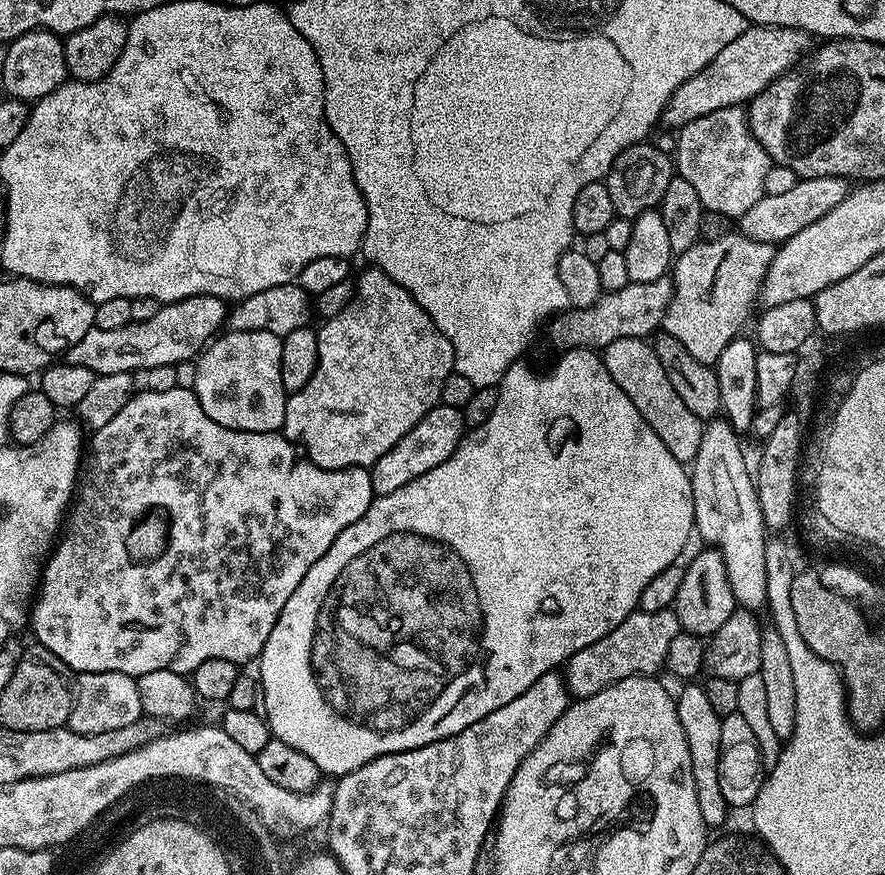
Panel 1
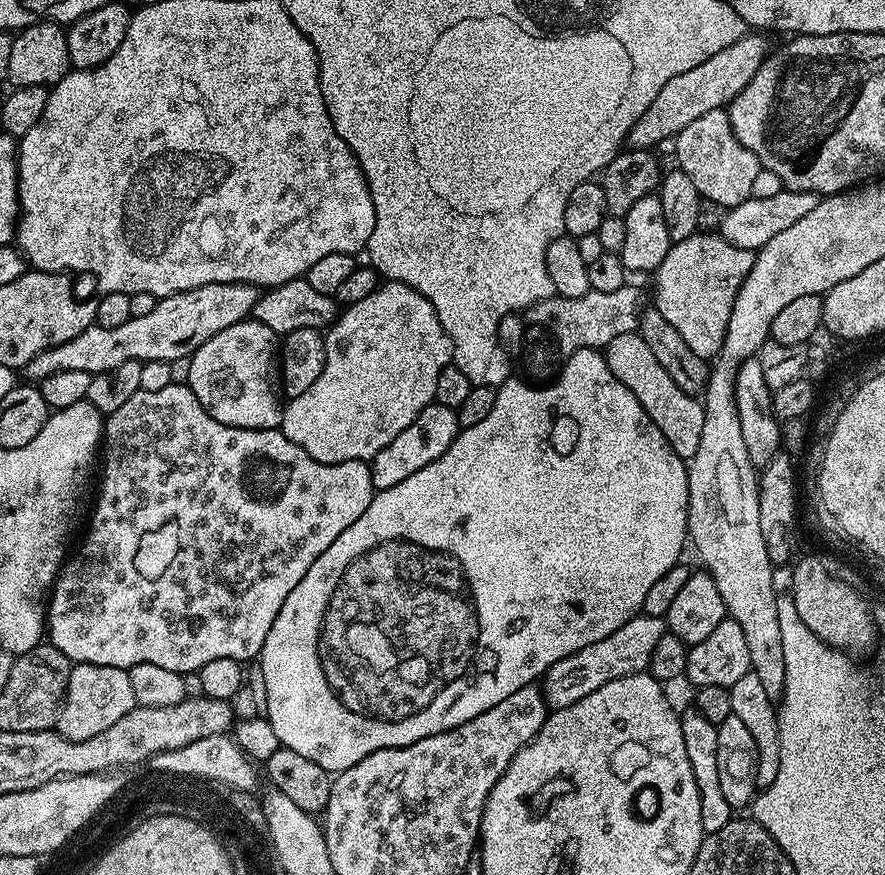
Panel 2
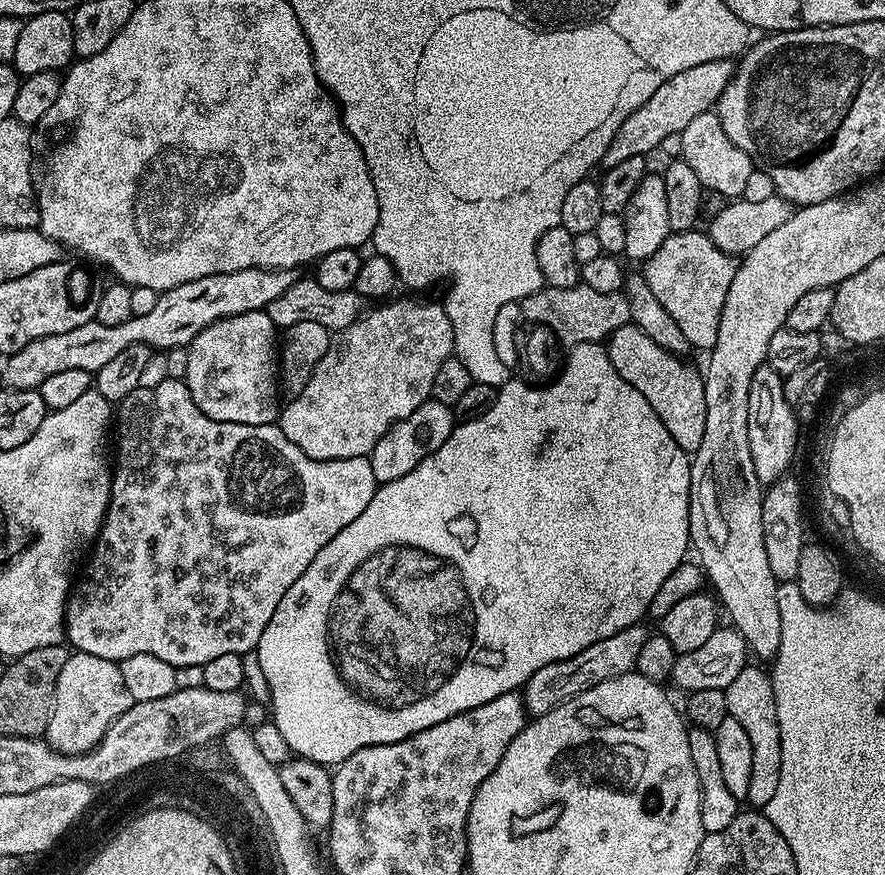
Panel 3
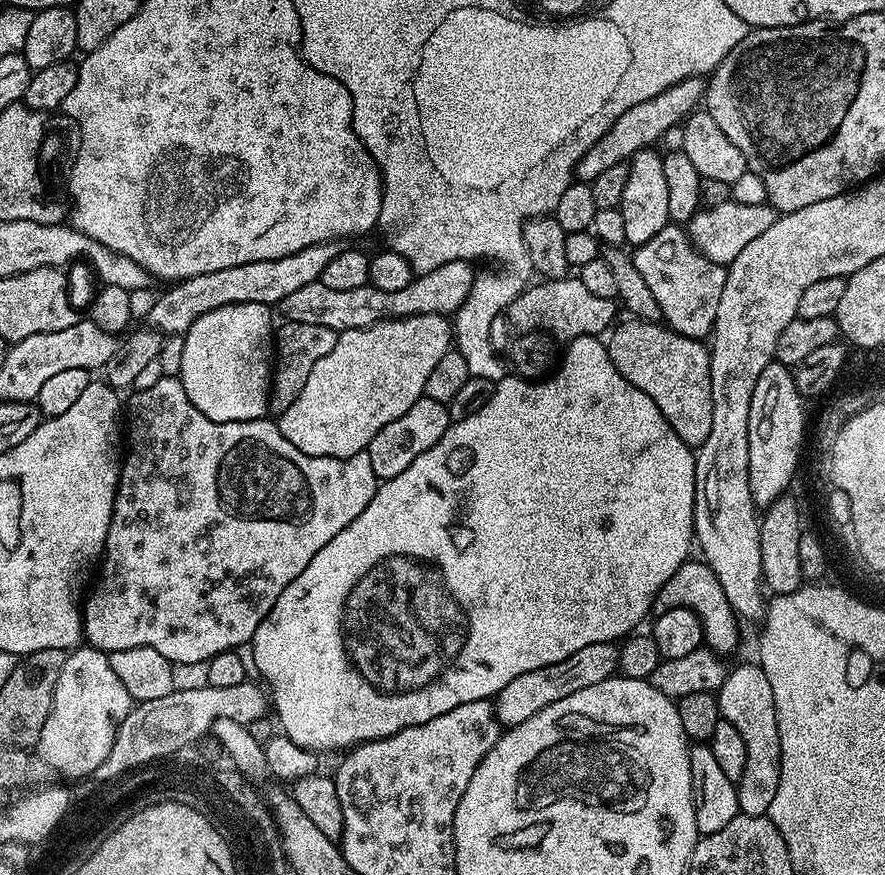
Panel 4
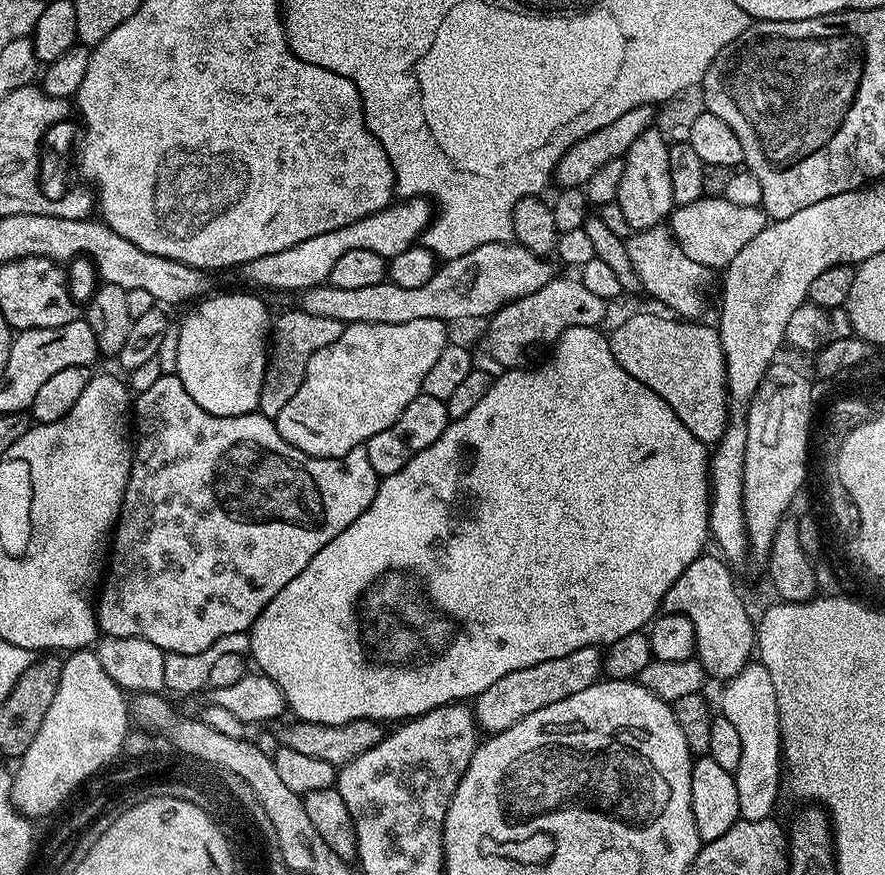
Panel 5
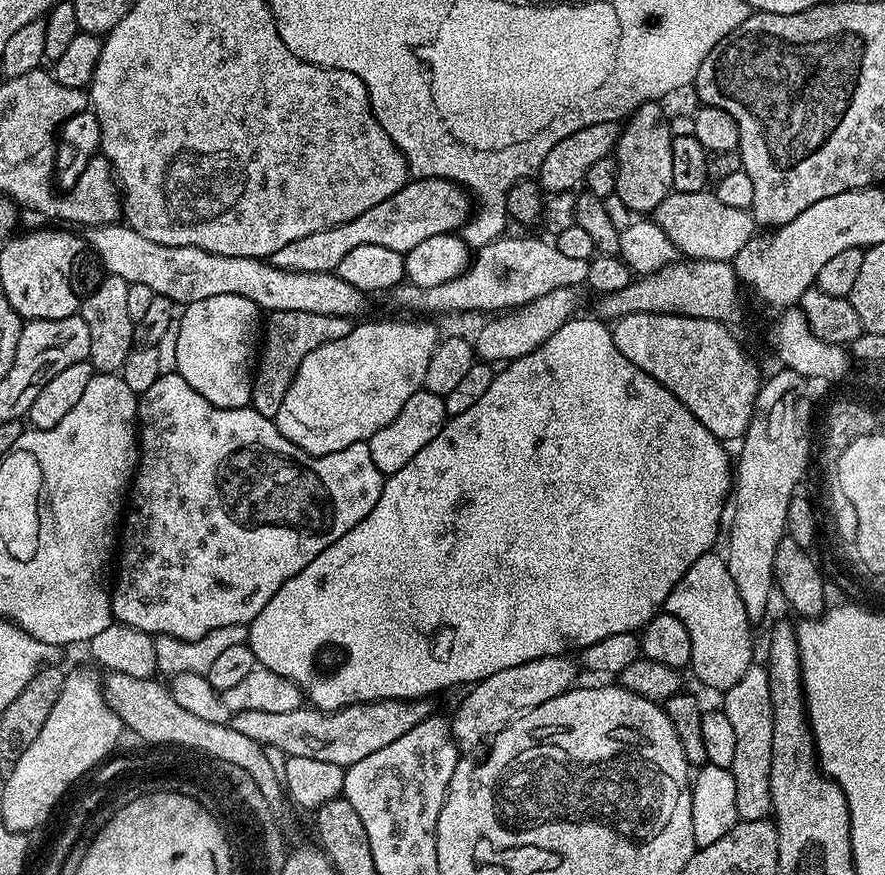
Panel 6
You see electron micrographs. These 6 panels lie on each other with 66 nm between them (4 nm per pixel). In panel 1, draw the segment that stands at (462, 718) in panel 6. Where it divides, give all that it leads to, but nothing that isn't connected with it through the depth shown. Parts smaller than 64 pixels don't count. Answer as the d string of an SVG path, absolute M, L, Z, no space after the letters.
M672 608L631 612L621 624L610 630L610 634L606 634L606 638L590 642L586 650L578 650L578 654L570 657L562 668L564 687L573 697L583 698L598 694L598 690L606 690L631 676L655 677L656 671L664 668L670 642L674 642L679 632L680 623Z

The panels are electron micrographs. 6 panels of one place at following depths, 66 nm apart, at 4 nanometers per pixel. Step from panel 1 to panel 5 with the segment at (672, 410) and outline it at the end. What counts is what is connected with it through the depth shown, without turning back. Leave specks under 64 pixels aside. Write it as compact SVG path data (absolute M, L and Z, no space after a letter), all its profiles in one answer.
M640 312L637 316L626 317L608 336L610 350L614 354L618 366L622 366L622 370L626 370L626 374L638 378L638 382L642 382L642 386L650 386L650 390L654 390L654 394L658 394L658 398L662 398L666 402L666 406L670 406L670 410L674 410L674 414L678 414L678 418L682 418L682 426L686 426L686 430L690 430L690 434L694 434L694 438L701 440L705 446L714 446L719 442L728 425L728 379L726 378L726 366L724 365L724 351L722 350L720 333L713 325L711 328L710 325L704 324L705 322L693 322L691 320L673 318L668 314L663 315L651 316L648 312Z

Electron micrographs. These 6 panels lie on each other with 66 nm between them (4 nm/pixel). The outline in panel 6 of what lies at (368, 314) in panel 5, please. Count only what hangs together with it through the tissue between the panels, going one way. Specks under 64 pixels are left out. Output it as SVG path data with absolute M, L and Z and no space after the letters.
M501 235L481 248L475 249L468 269L458 278L450 278L450 282L442 282L442 286L420 288L407 282L392 289L390 299L400 308L413 308L416 312L488 312L484 314L500 314L505 310L521 308L529 300L542 298L542 294L550 294L550 290L576 288L588 279L588 261L582 258L570 258L562 254L555 243L547 244L544 240L535 240L532 236Z

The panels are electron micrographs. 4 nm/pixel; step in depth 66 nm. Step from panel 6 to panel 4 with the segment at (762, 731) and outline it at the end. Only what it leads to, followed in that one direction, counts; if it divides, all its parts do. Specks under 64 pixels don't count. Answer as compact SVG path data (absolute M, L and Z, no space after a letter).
M759 663L740 664L732 668L722 682L718 699L720 701L720 714L723 720L730 722L738 734L742 734L742 742L746 742L746 770L742 770L742 778L736 786L738 806L742 816L767 816L770 802L774 802L774 793L778 791L778 778L780 777L780 743L778 742L778 718L774 714L774 690L770 690L770 681L761 670Z

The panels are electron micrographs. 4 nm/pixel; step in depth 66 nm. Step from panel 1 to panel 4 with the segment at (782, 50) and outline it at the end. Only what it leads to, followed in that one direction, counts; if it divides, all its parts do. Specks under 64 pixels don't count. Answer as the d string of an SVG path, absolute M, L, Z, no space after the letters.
M695 76L670 86L670 90L662 90L662 94L654 94L654 98L646 98L646 102L638 102L638 106L630 106L630 110L626 110L626 114L622 114L622 118L618 118L618 122L614 122L614 126L610 126L610 130L602 134L602 138L598 138L598 142L594 142L586 154L582 154L576 167L575 179L590 182L598 178L598 174L610 170L610 166L627 164L643 148L653 147L657 143L655 140L662 139L675 124L676 127L683 125L701 107L705 96L705 81Z

